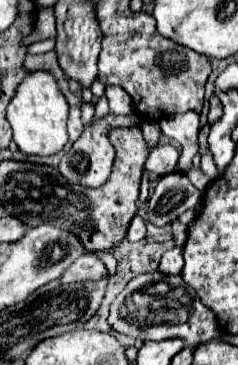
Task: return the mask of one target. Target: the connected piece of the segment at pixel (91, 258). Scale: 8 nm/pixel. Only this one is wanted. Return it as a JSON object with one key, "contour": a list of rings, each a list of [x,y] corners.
{"contour":[[[86,253],[82,257],[78,257],[66,271],[64,277],[60,277],[60,283],[74,283],[74,281],[94,281],[94,279],[102,279],[106,277],[108,271],[104,267],[104,263],[94,255],[94,253]]]}

